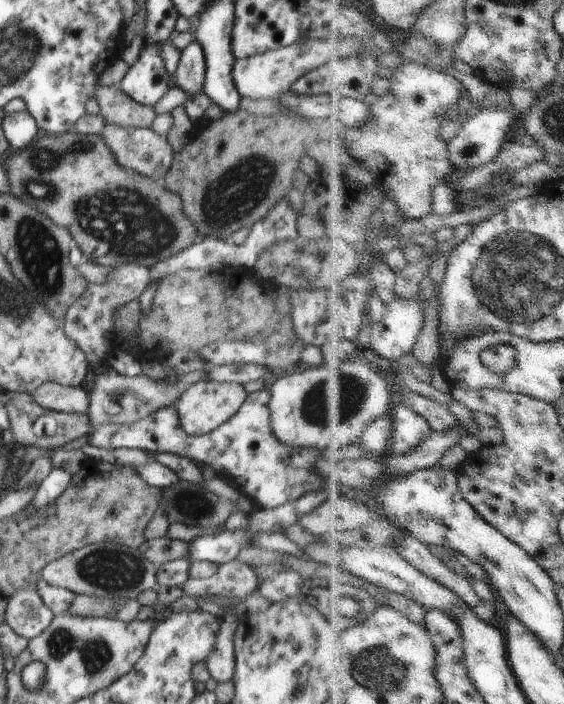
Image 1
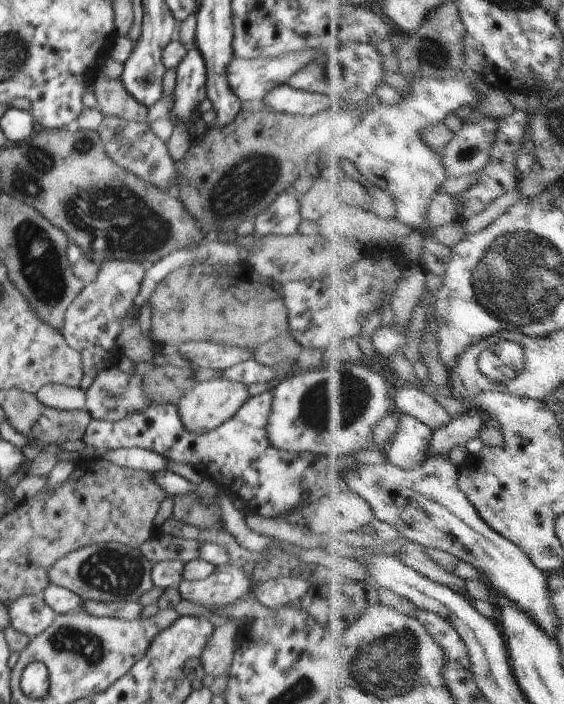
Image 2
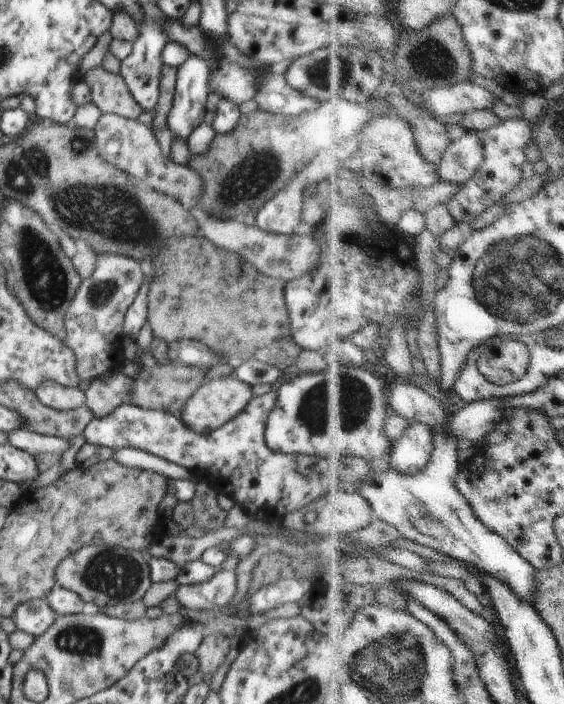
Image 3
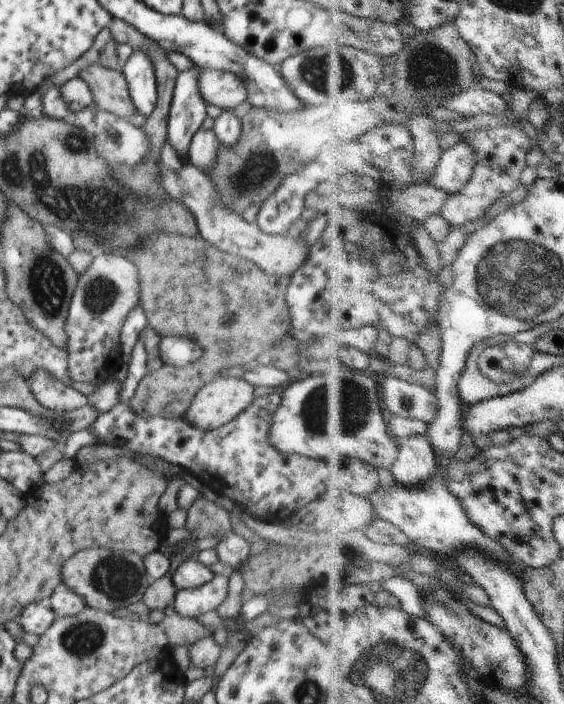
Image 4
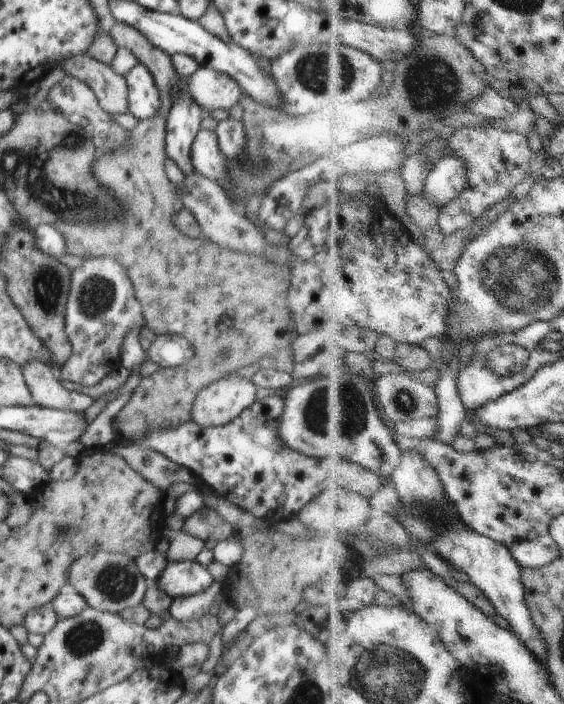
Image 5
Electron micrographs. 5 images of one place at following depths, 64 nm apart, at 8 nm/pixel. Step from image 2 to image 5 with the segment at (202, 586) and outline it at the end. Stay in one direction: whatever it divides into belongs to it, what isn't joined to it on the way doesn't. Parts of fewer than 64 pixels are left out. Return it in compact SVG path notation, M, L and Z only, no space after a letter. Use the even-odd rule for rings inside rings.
M214 581L208 590L175 596L169 608L171 617L180 622L204 616L210 611L218 594L223 594L223 584L224 582Z

